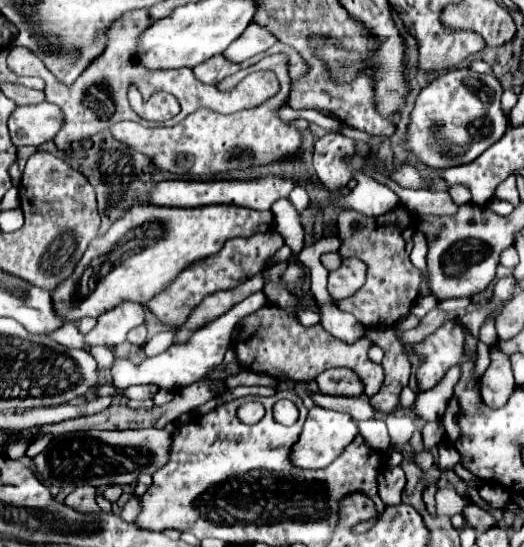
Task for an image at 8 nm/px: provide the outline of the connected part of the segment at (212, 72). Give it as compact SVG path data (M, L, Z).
M222 54L216 56L216 58L210 58L208 62L200 64L194 68L194 76L204 82L204 84L218 84L222 78L234 74L236 70L242 70L242 68L248 68L256 62L258 58L252 58L252 60L244 60L244 62L232 62L228 58L224 58Z

